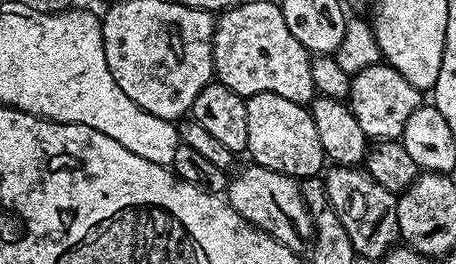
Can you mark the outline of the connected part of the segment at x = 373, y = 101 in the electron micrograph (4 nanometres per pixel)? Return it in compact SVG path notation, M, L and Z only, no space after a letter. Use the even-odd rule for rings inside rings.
M379 62L352 76L348 105L358 120L358 126L362 127L362 132L369 139L395 140L403 135L410 114L423 103L421 96L421 89L407 82L395 67L387 62Z

